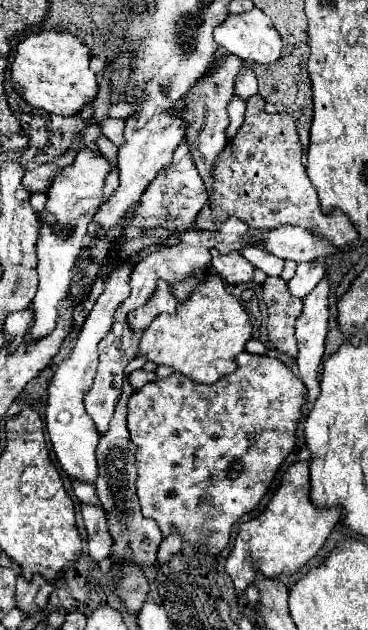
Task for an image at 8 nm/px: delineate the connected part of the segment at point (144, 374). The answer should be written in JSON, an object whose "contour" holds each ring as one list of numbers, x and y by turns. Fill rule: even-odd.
{"contour":[[134,371,132,375,130,375,130,385,138,391,142,385,146,385,146,383,150,383,150,381,154,381,156,379,156,375,154,373,148,373,148,371]]}

